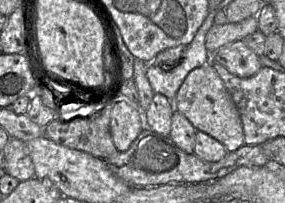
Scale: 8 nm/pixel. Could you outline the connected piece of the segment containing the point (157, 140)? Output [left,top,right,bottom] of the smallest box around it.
[102,128,269,187]

